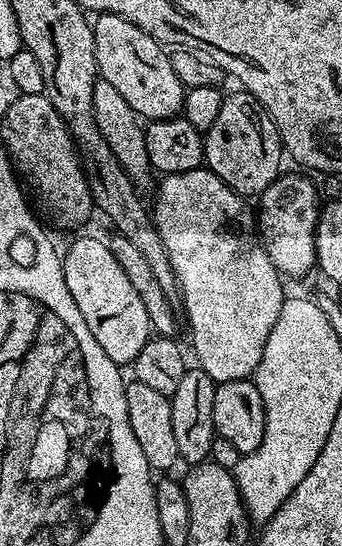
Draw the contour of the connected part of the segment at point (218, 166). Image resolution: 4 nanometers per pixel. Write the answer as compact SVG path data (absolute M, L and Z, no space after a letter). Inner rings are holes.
M238 92L224 96L217 120L203 134L203 159L206 168L231 190L245 199L255 199L281 176L279 164L285 161L285 150L263 104L249 92Z

